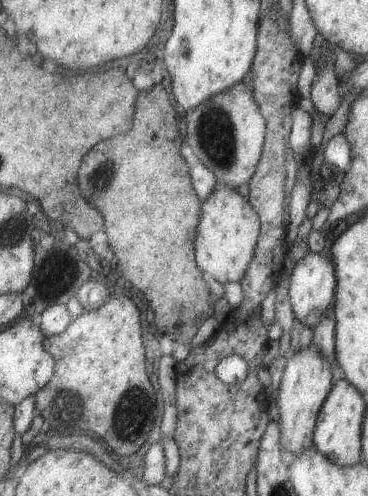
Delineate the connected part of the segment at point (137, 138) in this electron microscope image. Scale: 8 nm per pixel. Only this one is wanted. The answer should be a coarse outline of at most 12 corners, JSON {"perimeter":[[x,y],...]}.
{"perimeter":[[161,84],[79,164],[160,335],[212,315],[201,203]]}

